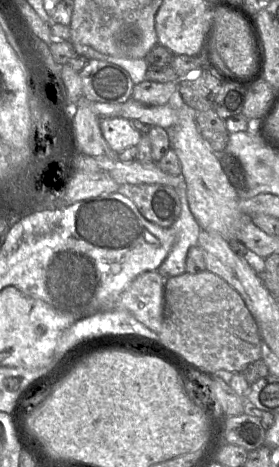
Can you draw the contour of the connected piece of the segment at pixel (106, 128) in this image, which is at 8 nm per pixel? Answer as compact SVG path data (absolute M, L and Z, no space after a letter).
M122 117L100 119L100 129L108 146L116 153L136 146L142 137L130 120Z

